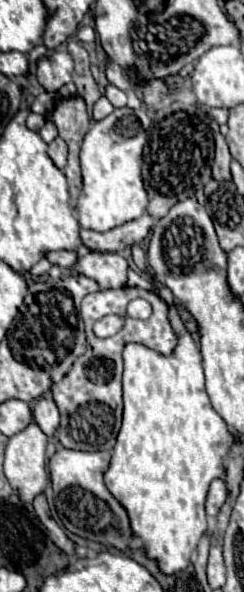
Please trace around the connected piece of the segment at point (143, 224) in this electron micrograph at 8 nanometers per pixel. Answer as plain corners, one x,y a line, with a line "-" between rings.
146,213
140,219
114,227
112,231
106,231
106,233
80,231
80,237
82,237
82,243
92,251
118,253
118,251
124,251
124,249
140,243
142,239
146,239
152,225
154,225
154,219

